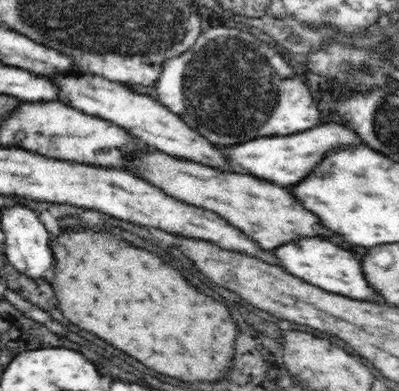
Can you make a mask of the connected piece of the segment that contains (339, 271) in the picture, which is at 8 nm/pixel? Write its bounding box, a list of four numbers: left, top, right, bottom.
[274,236,378,300]

